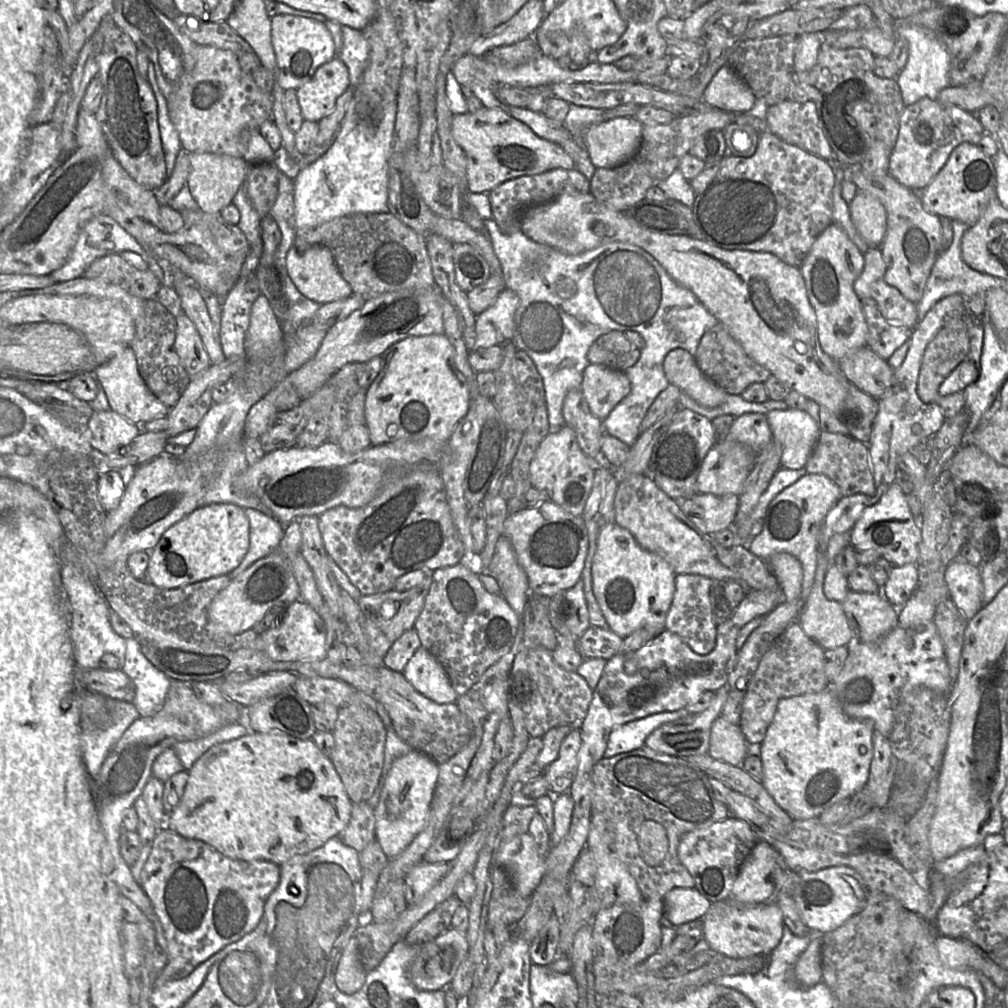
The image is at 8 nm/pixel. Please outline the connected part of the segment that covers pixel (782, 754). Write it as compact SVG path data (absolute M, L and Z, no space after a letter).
M828 688L817 693L781 699L765 738L760 743L762 784L775 802L793 819L819 817L833 804L850 797L866 786L873 757L873 731L871 722L848 718Z

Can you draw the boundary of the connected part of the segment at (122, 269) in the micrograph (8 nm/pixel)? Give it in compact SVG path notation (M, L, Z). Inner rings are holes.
M119 254L96 259L82 277L118 285L129 294L144 300L154 298L161 286L152 270L139 270L128 264Z

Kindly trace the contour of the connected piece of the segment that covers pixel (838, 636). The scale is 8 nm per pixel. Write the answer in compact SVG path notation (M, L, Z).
M825 546L821 547L818 555L817 567L815 571L814 583L798 616L805 634L817 642L823 649L834 649L840 646L847 646L855 638L849 626L847 617L841 603L828 599L823 592L823 582L830 563L824 556Z

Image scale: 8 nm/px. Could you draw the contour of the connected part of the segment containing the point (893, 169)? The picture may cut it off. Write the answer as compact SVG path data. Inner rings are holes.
M924 97L903 109L897 141L890 155L889 174L911 190L924 189L958 145L964 142L977 145L985 133L985 128L974 113Z

